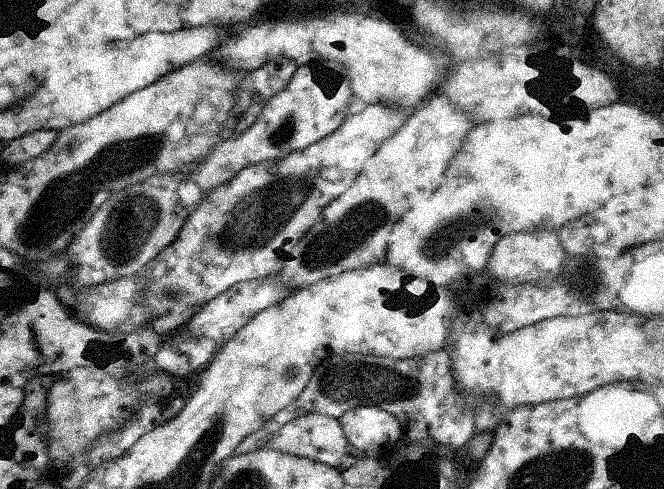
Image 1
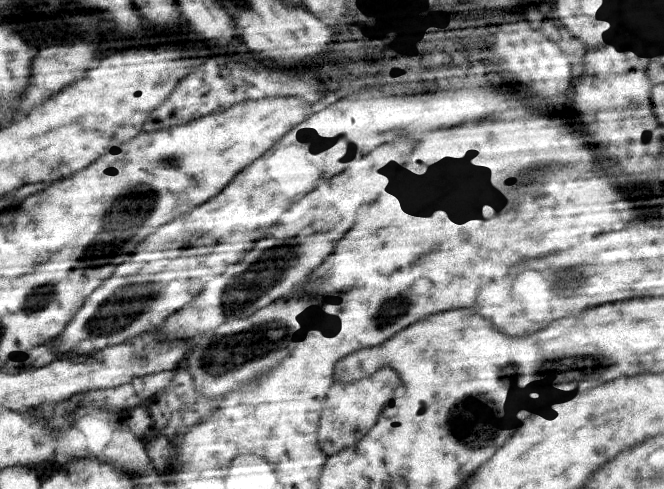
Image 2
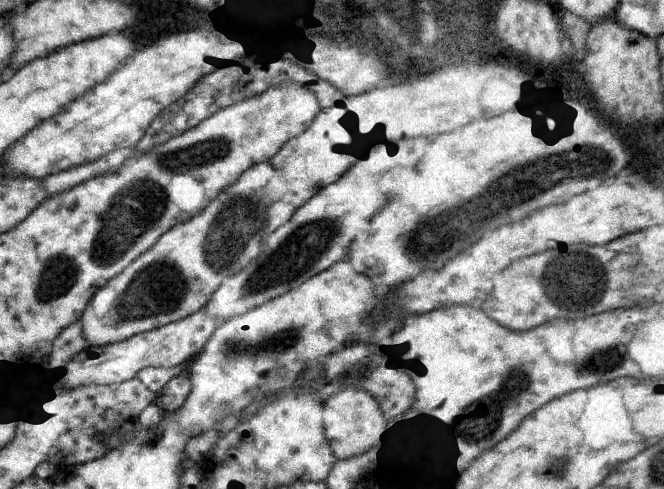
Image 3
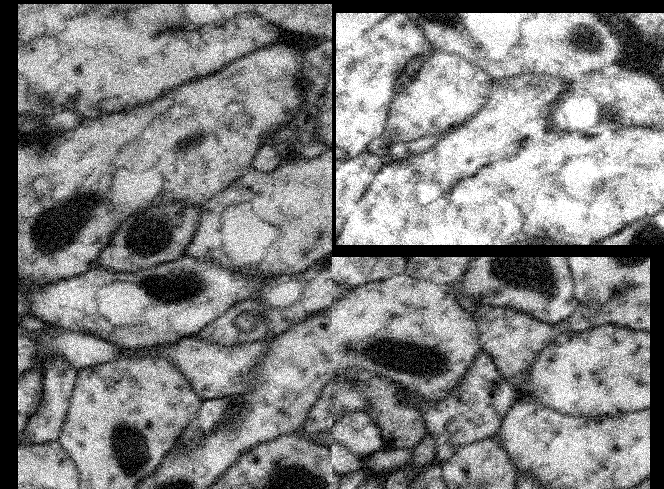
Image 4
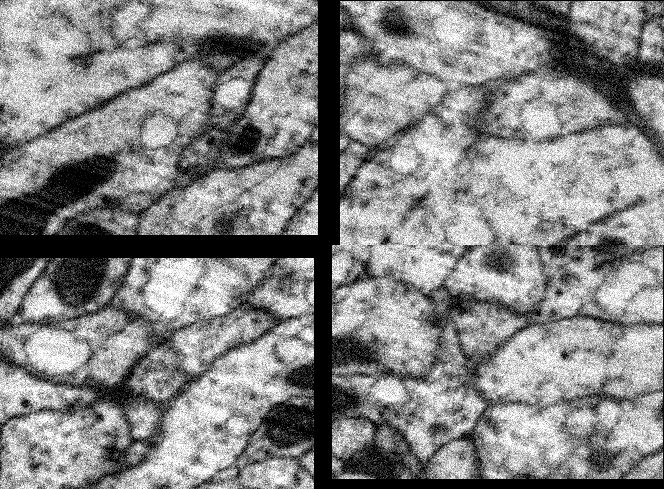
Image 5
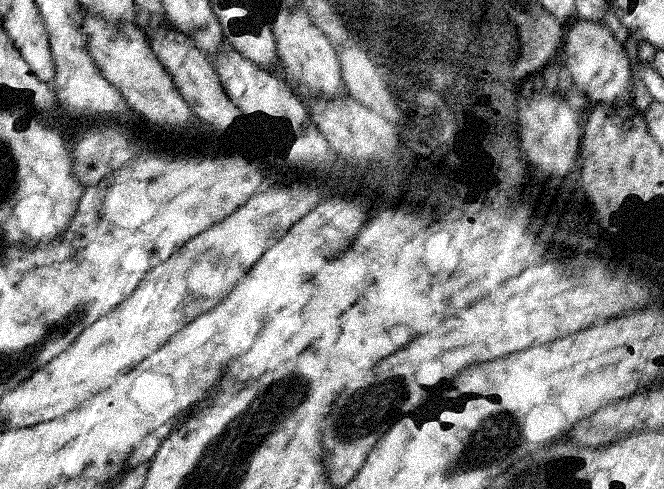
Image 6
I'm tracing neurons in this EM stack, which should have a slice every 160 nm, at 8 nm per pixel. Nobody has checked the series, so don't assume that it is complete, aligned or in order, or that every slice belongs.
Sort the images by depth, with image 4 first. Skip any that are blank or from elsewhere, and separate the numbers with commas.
4, 5, 1, 3, 2, 6

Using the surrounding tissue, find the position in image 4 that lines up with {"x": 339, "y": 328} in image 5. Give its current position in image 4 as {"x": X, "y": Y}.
{"x": 358, "y": 327}

